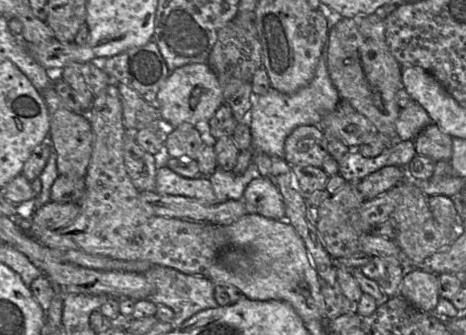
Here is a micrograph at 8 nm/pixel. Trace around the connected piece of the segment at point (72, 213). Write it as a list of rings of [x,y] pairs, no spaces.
[[[48,202],[37,209],[31,217],[33,224],[50,230],[69,226],[79,214],[78,203]]]

